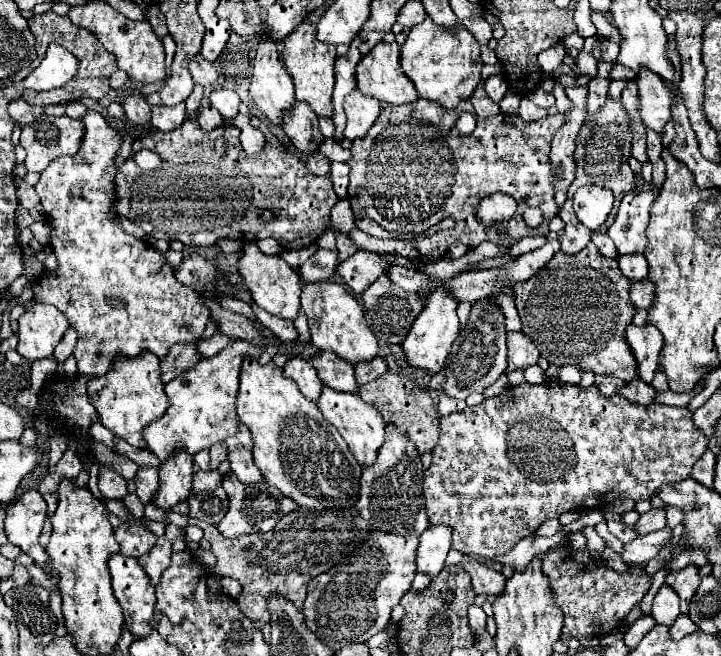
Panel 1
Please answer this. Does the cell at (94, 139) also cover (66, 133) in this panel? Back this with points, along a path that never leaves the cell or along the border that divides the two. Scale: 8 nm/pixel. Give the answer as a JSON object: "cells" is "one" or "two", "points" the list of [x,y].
{"cells":"two","points":[[40,174],[55,159],[62,156],[73,156],[80,151],[86,131],[82,119]]}

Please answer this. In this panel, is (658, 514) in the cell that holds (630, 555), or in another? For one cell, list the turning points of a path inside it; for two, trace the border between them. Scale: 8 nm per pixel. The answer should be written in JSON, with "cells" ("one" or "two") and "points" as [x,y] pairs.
{"cells":"two","points":[[636,536],[647,535],[647,533],[654,533],[660,531],[661,529],[664,529],[667,526]]}

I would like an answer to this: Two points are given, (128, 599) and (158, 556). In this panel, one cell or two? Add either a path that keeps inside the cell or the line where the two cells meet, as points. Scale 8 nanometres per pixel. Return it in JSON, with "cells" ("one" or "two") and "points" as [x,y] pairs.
{"cells":"two","points":[[138,558],[139,565],[141,565],[143,571],[145,571],[145,573],[147,574],[147,577],[149,577],[150,582],[155,586]]}

